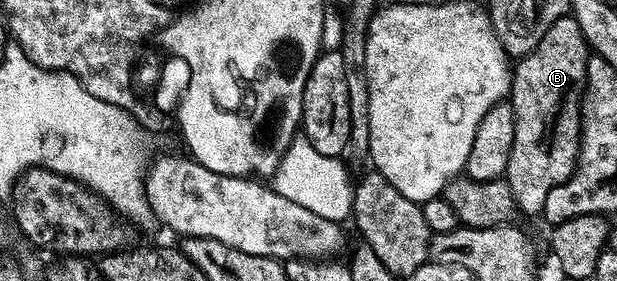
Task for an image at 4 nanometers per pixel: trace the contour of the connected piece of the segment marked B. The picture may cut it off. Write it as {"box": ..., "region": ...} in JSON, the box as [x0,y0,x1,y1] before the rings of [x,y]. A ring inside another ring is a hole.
{"box":[506,16,590,215],"region":[[[565,16],[555,20],[537,46],[515,63],[510,101],[512,111],[516,113],[516,123],[514,124],[514,148],[510,148],[510,164],[506,181],[519,213],[543,215],[546,196],[550,196],[550,192],[558,188],[558,184],[562,184],[576,173],[580,161],[582,107],[588,84],[586,64],[589,57],[590,47],[588,41],[582,36],[582,28],[578,28],[578,20]]]}

